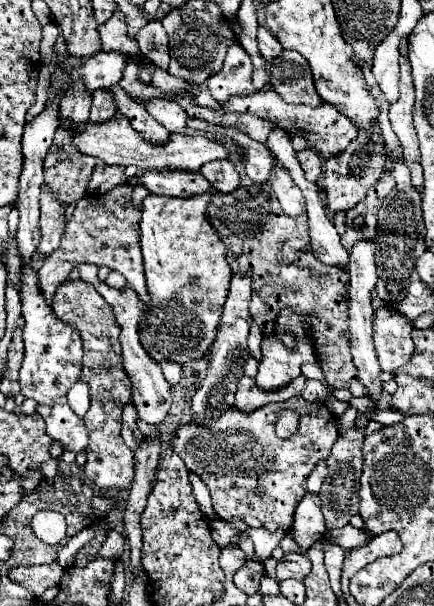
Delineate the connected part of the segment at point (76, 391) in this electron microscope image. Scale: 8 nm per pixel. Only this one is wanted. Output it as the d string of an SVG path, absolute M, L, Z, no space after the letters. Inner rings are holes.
M83 382L73 384L67 398L69 398L73 412L77 416L85 416L85 412L89 410L89 388L87 388L87 384L83 384Z

